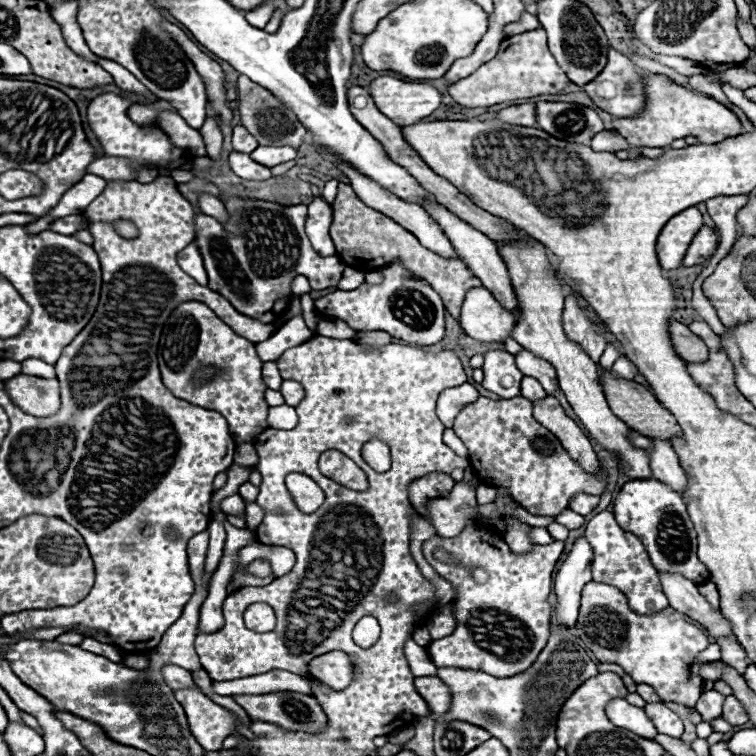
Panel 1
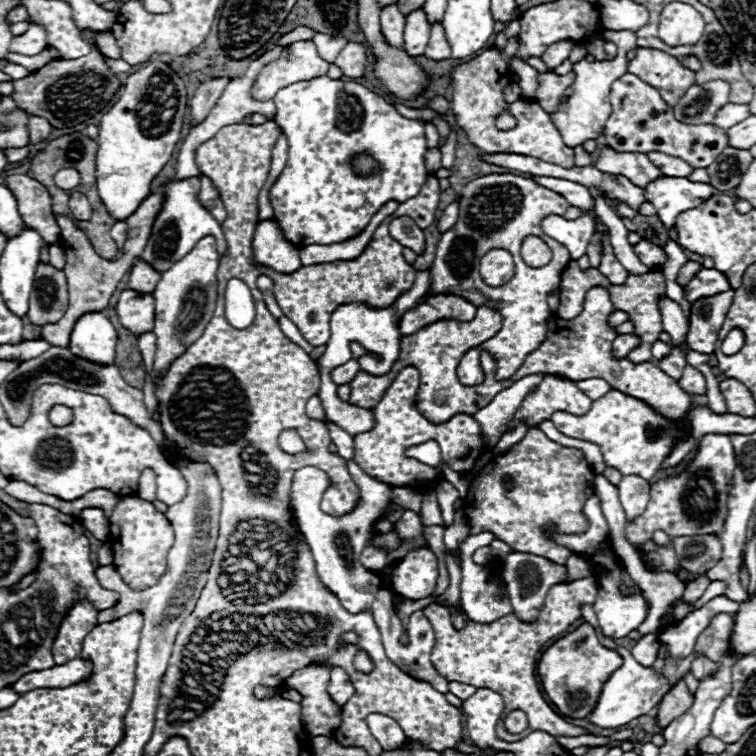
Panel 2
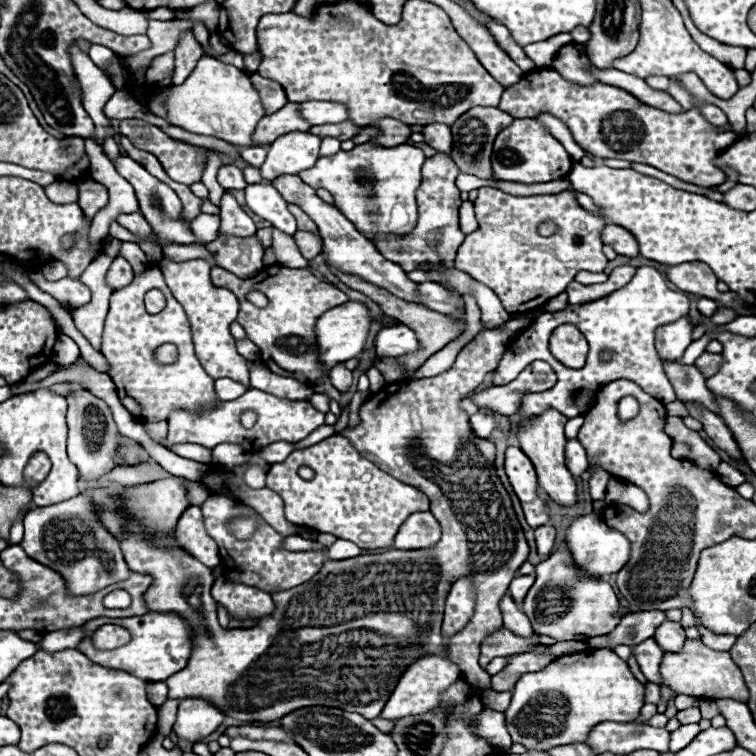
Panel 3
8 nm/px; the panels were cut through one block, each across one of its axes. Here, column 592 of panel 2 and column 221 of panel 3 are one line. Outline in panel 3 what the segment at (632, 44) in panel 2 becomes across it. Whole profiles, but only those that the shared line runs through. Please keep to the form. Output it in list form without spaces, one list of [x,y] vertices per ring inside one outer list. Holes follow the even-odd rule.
[[[202,56],[198,60],[196,68],[192,70],[192,74],[186,78],[184,84],[170,86],[166,90],[164,106],[168,112],[170,124],[180,126],[194,134],[226,140],[240,148],[250,144],[250,136],[256,130],[256,124],[260,122],[260,118],[264,116],[260,96],[252,88],[248,74],[238,70],[236,66],[224,64],[210,56]]]

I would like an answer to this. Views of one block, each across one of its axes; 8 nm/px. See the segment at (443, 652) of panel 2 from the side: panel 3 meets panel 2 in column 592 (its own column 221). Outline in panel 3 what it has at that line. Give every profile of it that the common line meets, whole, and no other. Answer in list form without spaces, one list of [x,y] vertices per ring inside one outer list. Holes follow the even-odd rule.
[[[216,580],[212,586],[212,596],[228,610],[232,610],[232,614],[238,620],[246,620],[248,616],[260,620],[274,610],[274,602],[270,594],[254,586],[226,584],[224,580]]]

